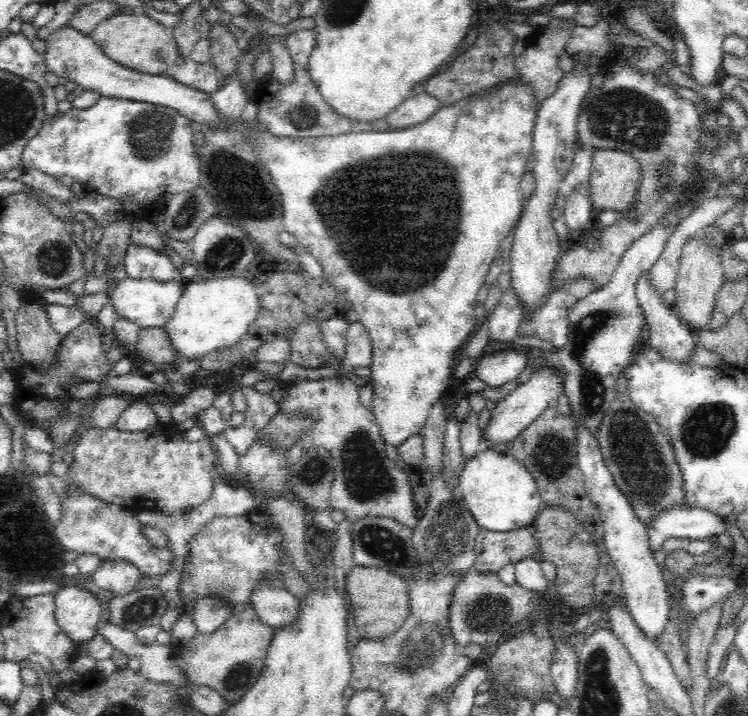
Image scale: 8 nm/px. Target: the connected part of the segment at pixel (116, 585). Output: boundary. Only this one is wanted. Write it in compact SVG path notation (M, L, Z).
M105 560L91 576L93 583L114 596L122 596L136 590L143 574L126 560Z

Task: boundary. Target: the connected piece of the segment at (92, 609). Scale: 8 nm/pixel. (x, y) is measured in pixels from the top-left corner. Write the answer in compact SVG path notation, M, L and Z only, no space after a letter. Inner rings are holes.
M64 586L55 594L55 619L63 636L78 645L99 632L103 600L79 586Z

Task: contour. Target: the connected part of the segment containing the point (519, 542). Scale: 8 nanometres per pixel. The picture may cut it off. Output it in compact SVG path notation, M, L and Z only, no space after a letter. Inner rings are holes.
M520 528L509 532L491 532L481 529L476 536L476 570L483 573L497 574L503 566L520 562L524 556L537 556L534 530Z

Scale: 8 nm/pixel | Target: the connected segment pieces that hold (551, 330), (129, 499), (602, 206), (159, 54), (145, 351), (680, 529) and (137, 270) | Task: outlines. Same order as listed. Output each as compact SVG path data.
M588 277L570 279L561 289L554 289L544 304L530 314L530 320L519 326L518 336L533 335L562 348L569 339L568 310L597 289Z
M158 423L158 426L154 426L154 428L150 428L142 432L120 431L113 427L106 430L90 428L89 430L82 432L78 446L72 450L72 453L74 454L74 461L67 471L68 477L66 482L69 482L70 486L72 486L75 490L78 490L80 493L86 493L88 496L92 496L97 499L99 498L100 500L110 504L121 504L122 506L131 509L134 513L138 513L140 509L148 509L149 511L158 513L159 515L170 516L176 512L180 512L179 510L186 509L188 507L196 507L199 504L202 504L206 499L209 499L212 494L216 479L213 472L217 465L217 457L210 440L205 438L200 440L200 442L188 442L184 433L185 432L183 430L180 430L177 423L171 426L164 426Z
M598 148L592 154L589 186L593 208L602 211L616 210L616 212L630 210L630 206L634 206L636 202L636 192L641 181L640 165L630 153L610 148Z
M140 10L134 15L123 12L114 14L108 20L100 22L88 36L98 45L102 53L110 57L110 60L150 75L165 74L176 64L176 59L180 56L172 29L164 27Z
M163 327L145 328L139 332L136 350L148 362L160 364L178 358Z
M686 504L674 506L661 514L647 527L649 545L660 550L668 538L706 540L726 533L729 523L725 518Z
M132 243L121 264L124 265L129 279L169 281L178 274L166 254Z

